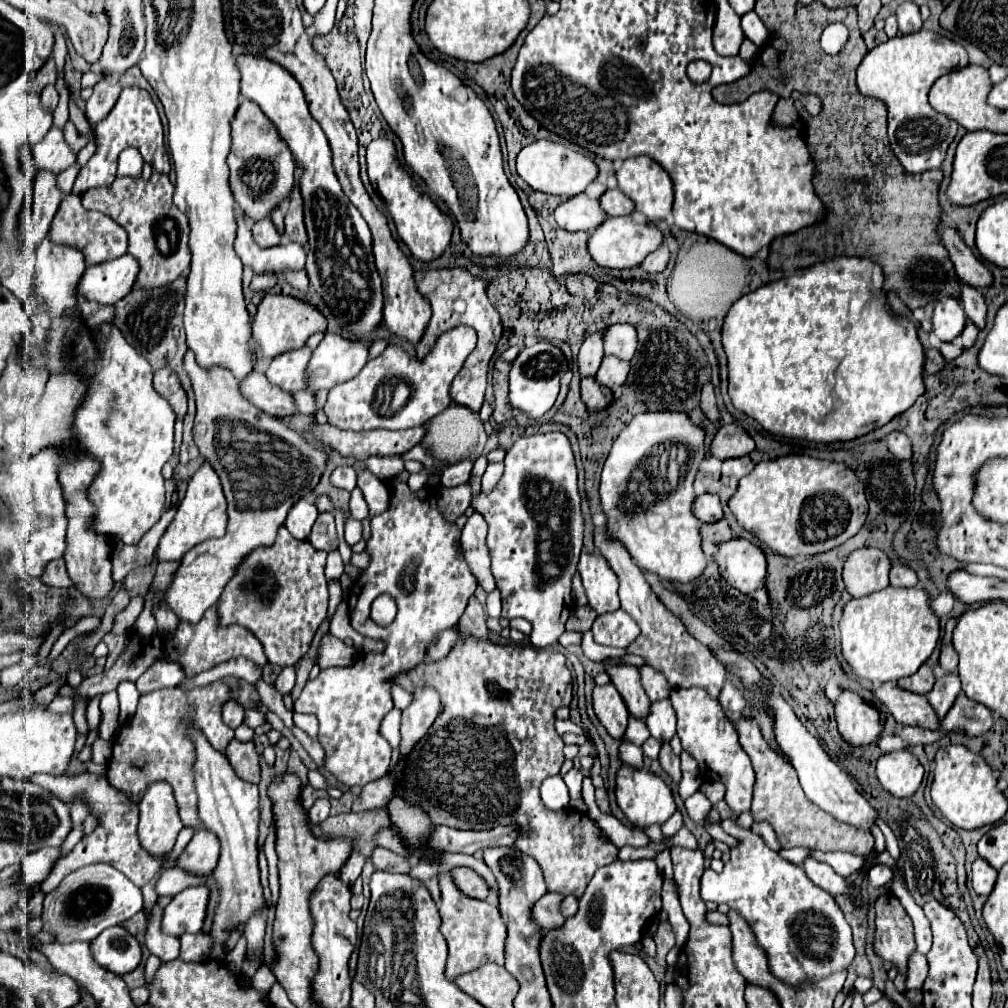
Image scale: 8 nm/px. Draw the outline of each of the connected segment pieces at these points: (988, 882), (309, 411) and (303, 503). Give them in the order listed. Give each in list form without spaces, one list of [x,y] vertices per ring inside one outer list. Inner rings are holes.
[[[976,858],[972,864],[972,888],[980,896],[988,896],[992,892],[992,886],[996,882],[998,872],[988,866],[982,858]]]
[[[294,392],[292,394],[294,402],[296,402],[296,408],[300,414],[306,414],[306,416],[314,416],[316,414],[316,396],[314,394],[306,394],[306,392]]]
[[[300,498],[300,502],[296,502],[296,506],[292,506],[292,510],[288,512],[288,518],[284,524],[294,538],[302,540],[302,538],[310,536],[316,516],[318,516],[316,504],[308,498]]]

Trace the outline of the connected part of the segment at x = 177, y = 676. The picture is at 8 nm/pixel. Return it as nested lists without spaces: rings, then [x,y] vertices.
[[[158,660],[136,680],[136,688],[140,694],[146,694],[152,690],[160,690],[160,688],[174,688],[184,678],[186,678],[184,668],[180,668],[178,662]]]

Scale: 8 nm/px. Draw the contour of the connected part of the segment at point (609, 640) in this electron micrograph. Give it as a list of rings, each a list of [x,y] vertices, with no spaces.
[[[618,608],[614,612],[598,616],[594,620],[592,634],[598,644],[626,648],[640,634],[640,630],[636,622],[622,608]]]

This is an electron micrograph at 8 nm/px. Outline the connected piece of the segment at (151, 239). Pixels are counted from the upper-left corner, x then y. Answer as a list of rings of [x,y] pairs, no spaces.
[[[154,172],[150,180],[132,180],[132,178],[116,178],[110,186],[104,188],[92,188],[82,194],[82,206],[86,210],[98,210],[114,218],[126,232],[128,232],[128,254],[132,254],[138,264],[140,272],[136,276],[136,286],[138,288],[156,288],[156,286],[166,286],[168,282],[174,282],[188,266],[190,266],[190,248],[188,248],[188,218],[184,212],[176,208],[172,202],[172,192],[174,186],[168,180],[166,174]]]

